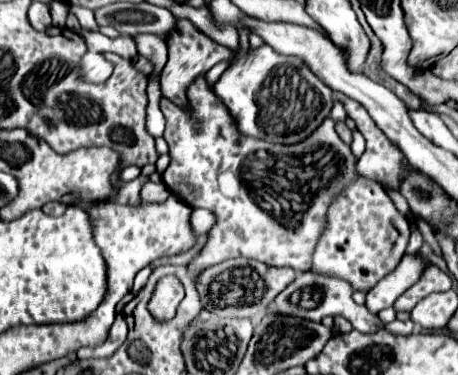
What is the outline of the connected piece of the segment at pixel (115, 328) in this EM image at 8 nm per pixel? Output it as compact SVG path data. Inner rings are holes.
M117 314L116 319L106 337L106 341L98 347L82 347L78 349L78 359L88 359L88 357L110 357L122 343L126 340L128 326L125 317Z

